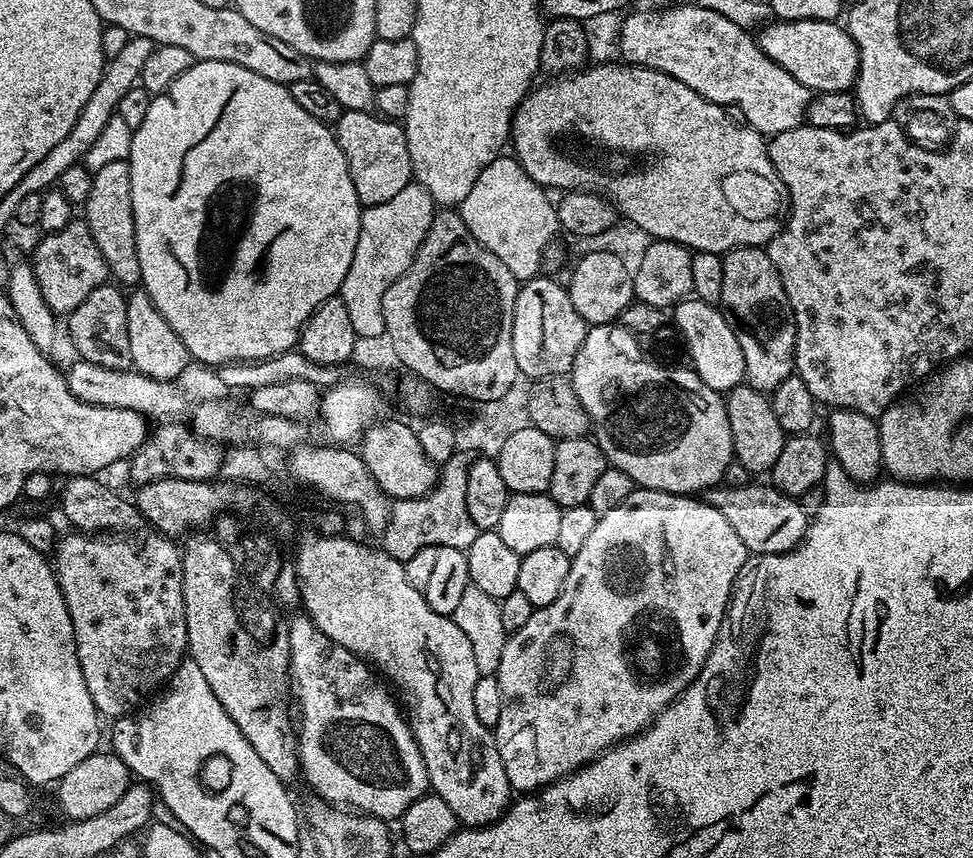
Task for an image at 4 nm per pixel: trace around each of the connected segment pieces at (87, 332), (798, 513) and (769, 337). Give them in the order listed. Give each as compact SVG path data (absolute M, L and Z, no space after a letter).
M105 282L98 286L82 306L67 313L68 336L77 348L79 359L88 360L98 366L108 367L110 370L126 371L132 368L130 358L130 330L126 322L126 306L128 296L120 293L121 289L115 283Z
M750 482L742 487L729 488L719 484L715 488L705 489L702 499L705 504L714 506L716 510L725 515L730 526L737 531L738 538L742 538L742 546L746 546L749 553L755 554L757 557L767 558L770 554L789 552L805 543L806 536L804 534L808 530L808 520L810 520L808 513L795 497L780 492L773 485L766 484L764 486Z
M765 247L732 248L723 255L722 262L721 305L731 318L742 347L746 382L759 392L770 394L795 369L796 324L785 287Z

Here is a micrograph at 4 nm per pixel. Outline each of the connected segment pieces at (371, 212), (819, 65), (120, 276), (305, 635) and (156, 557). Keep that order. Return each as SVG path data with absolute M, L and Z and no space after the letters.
M407 184L389 201L361 211L358 243L350 270L343 279L340 299L349 311L356 336L376 337L385 333L382 299L394 281L409 269L436 213L436 203L420 184Z
M776 20L759 29L758 43L786 74L794 74L813 94L847 92L856 83L860 55L854 38L843 23L834 20Z
M127 160L110 162L102 166L102 170L92 173L90 198L82 206L82 219L88 225L90 234L94 234L94 242L98 242L98 250L106 258L111 279L117 285L140 284L140 263L138 262L138 246L134 230L134 206L130 194L130 166Z
M299 614L292 620L292 624L287 625L288 637L290 638L290 650L288 651L288 675L290 677L290 692L296 695L296 704L300 707L300 728L298 724L298 772L304 775L304 780L320 795L319 799L323 803L333 806L343 806L348 810L355 810L365 816L377 816L379 820L385 822L399 821L404 815L404 811L410 806L414 806L414 802L418 802L418 798L429 795L430 785L428 783L428 775L426 774L426 762L420 753L418 742L412 733L412 727L408 725L405 713L402 711L401 705L398 703L397 697L382 683L381 677L360 657L355 656L350 650L346 650L342 646L338 646L338 642L334 642L330 638L326 638L326 634L322 634L322 630L316 625L315 620L310 619L306 614Z
M79 530L69 533L61 540L59 537L55 545L54 571L66 598L66 610L70 610L82 678L86 678L86 690L90 690L90 698L101 717L129 716L171 681L186 658L188 627L182 594L182 552L175 539L159 534L146 537L139 548L134 541L123 540L120 534L85 534Z

